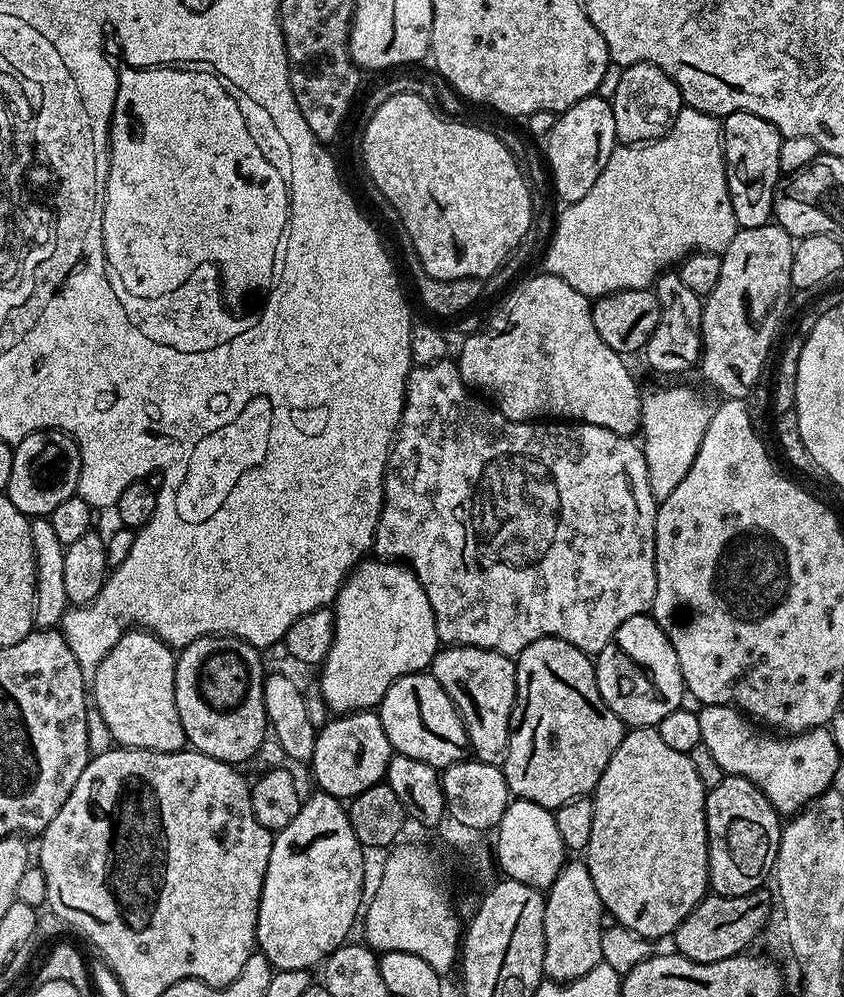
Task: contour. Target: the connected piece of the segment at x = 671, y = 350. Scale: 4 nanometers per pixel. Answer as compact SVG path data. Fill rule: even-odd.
M679 274L667 275L661 275L654 285L656 301L660 303L660 321L642 349L642 357L654 371L680 376L691 368L693 371L700 363L700 353L704 351L704 340L700 336L704 306L701 296L686 286Z

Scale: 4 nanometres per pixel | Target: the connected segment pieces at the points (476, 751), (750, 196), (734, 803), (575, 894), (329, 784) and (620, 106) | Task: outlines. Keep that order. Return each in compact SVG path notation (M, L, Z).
M444 646L430 665L430 675L446 690L464 720L468 746L475 759L504 765L508 753L508 733L512 708L516 705L516 662L501 652L474 646Z
M731 112L722 120L724 169L734 218L740 228L757 228L774 216L774 201L782 179L778 154L782 137L774 124L749 112Z
M725 775L718 786L707 789L704 798L706 810L706 830L708 831L708 882L717 896L745 896L756 888L765 887L764 879L773 875L776 866L776 851L780 845L782 827L781 813L758 790L754 782L741 776Z
M569 859L554 883L546 889L544 897L544 974L549 981L577 980L601 964L603 931L600 923L604 914L604 905L598 898L598 890L594 890L587 863L583 859Z
M375 711L340 714L317 731L310 761L311 777L319 791L330 794L338 801L351 802L387 777L393 755L390 738L386 738L386 730Z
M632 64L623 71L619 67L609 66L606 74L602 74L598 94L610 101L616 138L624 146L639 146L665 136L674 126L682 107L679 86L653 64Z

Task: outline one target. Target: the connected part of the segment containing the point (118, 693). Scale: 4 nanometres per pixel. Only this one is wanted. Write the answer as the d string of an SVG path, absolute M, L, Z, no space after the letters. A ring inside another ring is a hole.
M133 630L124 635L108 652L92 677L94 708L104 715L104 724L117 745L126 748L145 748L155 752L179 752L185 747L182 722L176 709L176 662L173 649L146 630Z

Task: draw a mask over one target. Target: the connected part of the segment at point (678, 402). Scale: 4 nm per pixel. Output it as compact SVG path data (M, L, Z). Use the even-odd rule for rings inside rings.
M656 388L653 392L645 391L642 396L642 418L640 432L650 490L657 502L665 500L678 482L686 478L698 450L702 446L702 438L706 434L706 426L710 426L714 408L707 404L692 388Z

